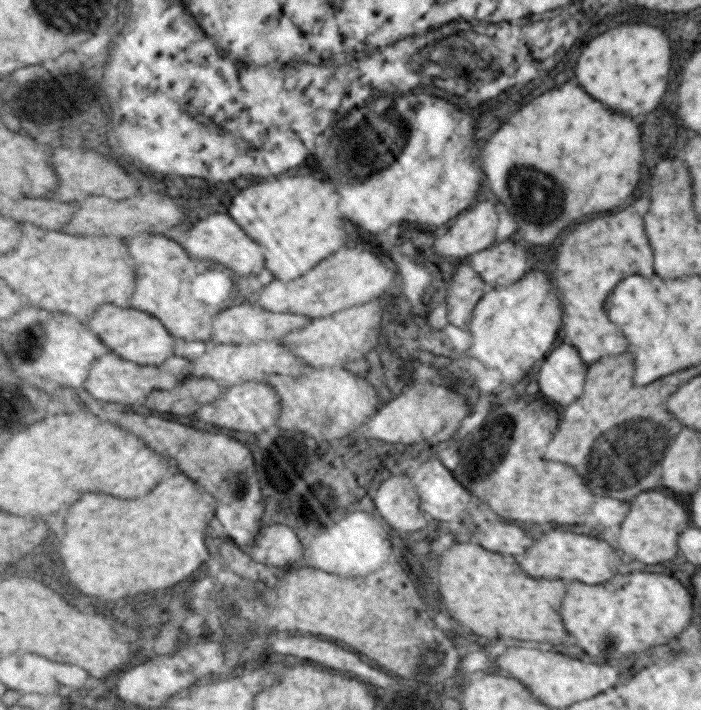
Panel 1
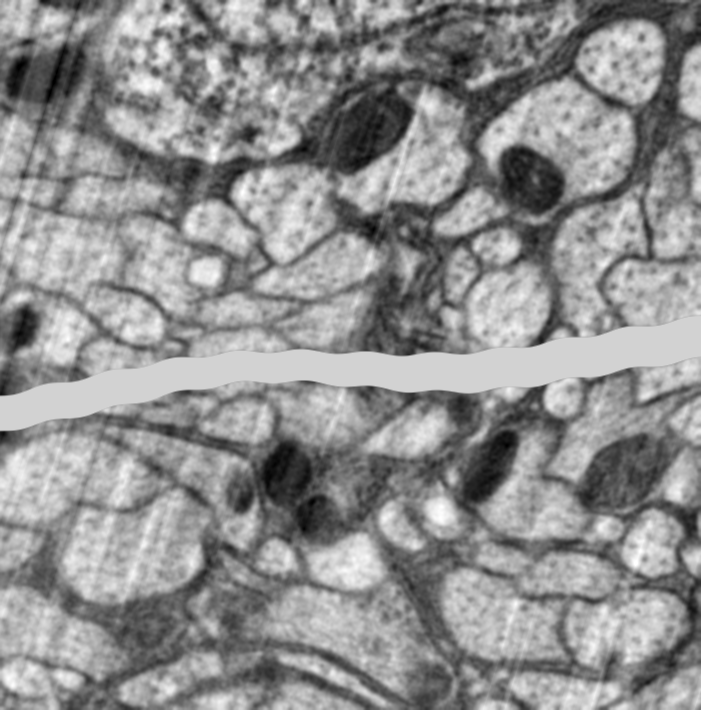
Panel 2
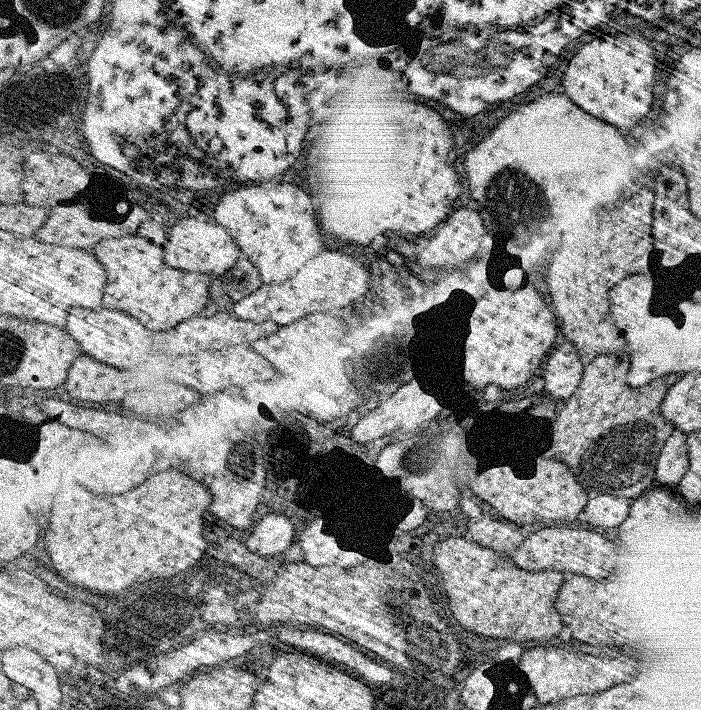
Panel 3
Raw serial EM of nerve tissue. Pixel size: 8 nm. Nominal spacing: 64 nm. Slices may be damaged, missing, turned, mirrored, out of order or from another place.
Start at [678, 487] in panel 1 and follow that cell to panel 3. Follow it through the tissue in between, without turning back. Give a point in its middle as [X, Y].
[673, 464]

